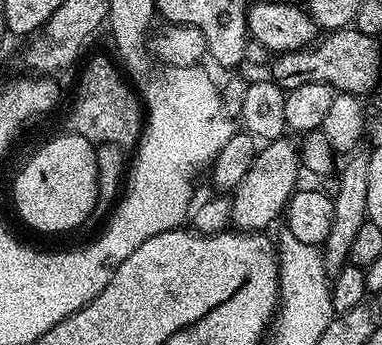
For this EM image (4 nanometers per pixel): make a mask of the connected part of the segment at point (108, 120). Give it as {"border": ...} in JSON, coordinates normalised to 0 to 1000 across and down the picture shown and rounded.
{"border":[[[257,159],[225,183],[204,229],[204,267],[183,310],[183,368],[191,388],[220,397],[249,420],[285,420],[340,432],[369,406],[377,377],[377,299],[364,267],[330,243],[332,220],[306,194],[296,168]]]}

